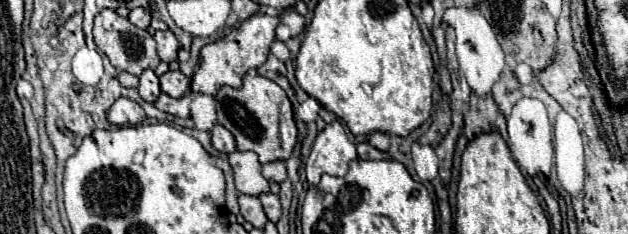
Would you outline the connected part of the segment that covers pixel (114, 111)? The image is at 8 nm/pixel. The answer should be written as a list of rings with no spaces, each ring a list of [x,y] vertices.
[[[119,98],[107,112],[107,120],[113,126],[125,126],[125,124],[141,124],[145,118],[143,108],[129,100],[129,98]]]

